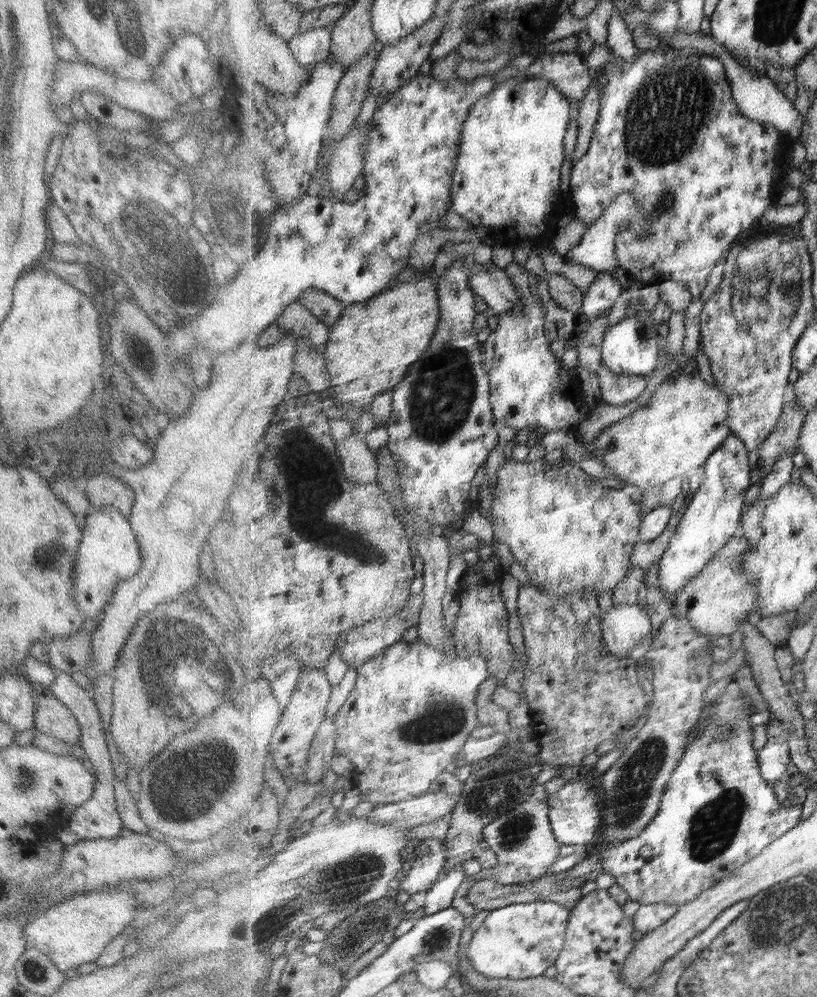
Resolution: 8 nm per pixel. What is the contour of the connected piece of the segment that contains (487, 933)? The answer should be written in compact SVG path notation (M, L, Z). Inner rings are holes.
M533 901L493 910L473 933L466 956L481 974L489 978L517 980L543 976L565 946L571 911L554 901Z

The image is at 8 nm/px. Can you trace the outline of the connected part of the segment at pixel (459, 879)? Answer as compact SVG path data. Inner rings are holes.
M456 866L451 872L448 872L435 883L435 886L426 893L424 903L425 913L427 915L435 914L443 909L451 907L457 888L466 881L463 866Z

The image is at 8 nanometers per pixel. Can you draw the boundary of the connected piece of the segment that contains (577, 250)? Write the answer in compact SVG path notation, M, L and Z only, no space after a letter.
M630 192L620 194L614 203L606 208L606 213L593 224L588 226L581 242L572 248L565 256L566 262L575 262L583 265L587 269L593 269L595 272L613 272L619 270L619 263L616 259L616 238L623 227L631 227L638 233L646 235L648 233L648 224L651 221L646 218L642 212L640 204Z

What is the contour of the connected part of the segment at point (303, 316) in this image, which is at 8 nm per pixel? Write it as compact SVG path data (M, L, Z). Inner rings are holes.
M296 301L287 306L277 326L292 332L295 336L309 338L315 350L319 350L322 355L325 354L325 348L327 348L325 343L331 336L331 329L328 324L319 321L301 302Z

